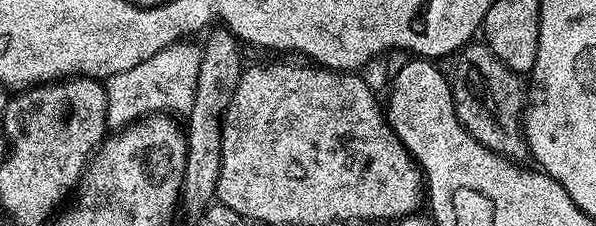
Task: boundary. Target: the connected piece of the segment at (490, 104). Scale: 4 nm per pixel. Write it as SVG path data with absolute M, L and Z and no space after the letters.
M470 43L456 54L451 72L453 102L461 125L483 147L510 159L526 156L521 119L525 112L527 85L522 74L511 71L484 43Z

